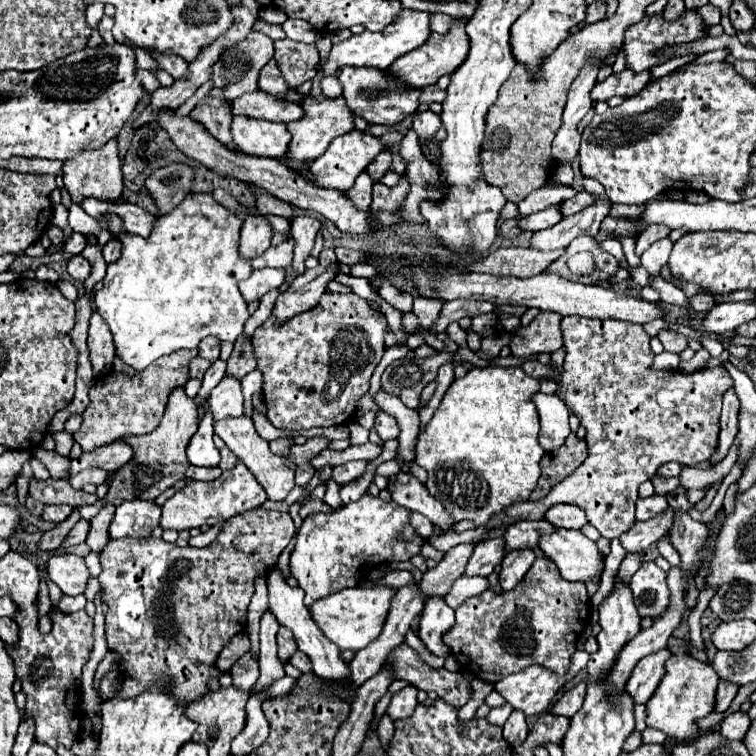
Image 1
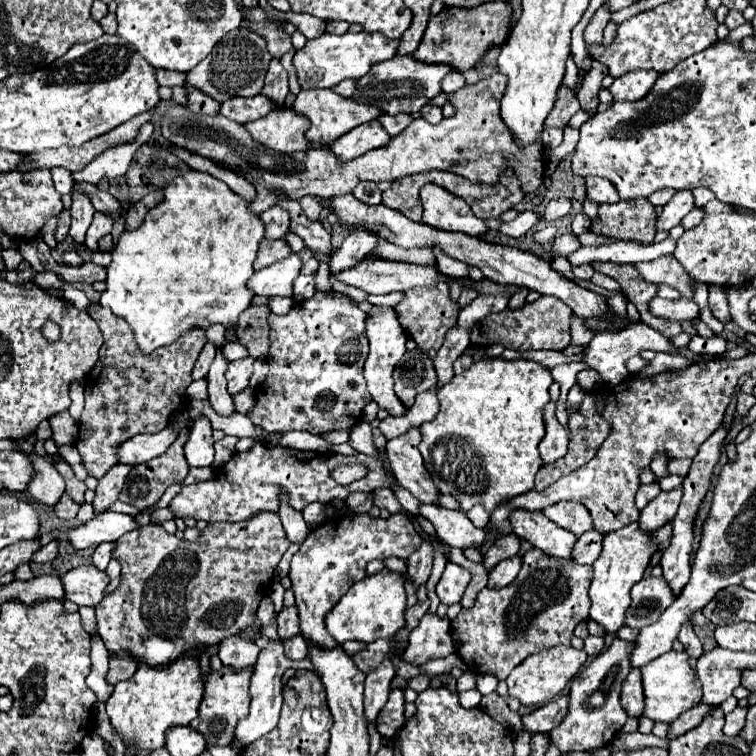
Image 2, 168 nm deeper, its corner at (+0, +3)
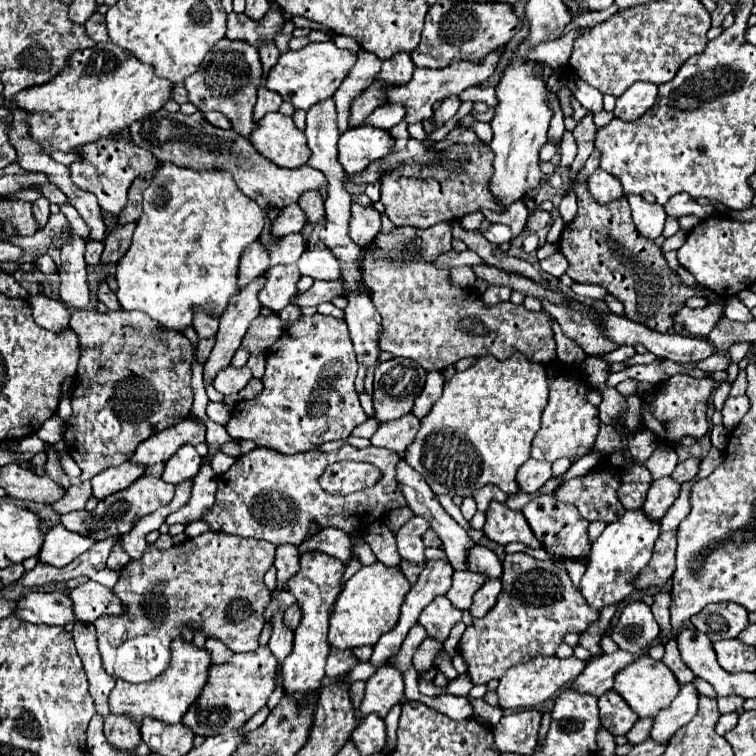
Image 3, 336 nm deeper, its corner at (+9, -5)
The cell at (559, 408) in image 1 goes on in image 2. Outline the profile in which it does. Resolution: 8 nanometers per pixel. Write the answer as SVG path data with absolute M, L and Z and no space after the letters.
M550 402L544 408L544 420L546 420L546 436L540 442L540 454L542 454L542 464L552 464L558 458L562 458L568 452L568 434L556 420L556 410L554 402Z

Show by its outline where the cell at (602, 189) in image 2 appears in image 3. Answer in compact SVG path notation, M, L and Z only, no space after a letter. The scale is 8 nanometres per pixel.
M597 170L593 176L589 176L587 190L601 206L607 206L613 200L621 198L621 184L617 182L617 178L613 178L611 174L605 174L603 170Z

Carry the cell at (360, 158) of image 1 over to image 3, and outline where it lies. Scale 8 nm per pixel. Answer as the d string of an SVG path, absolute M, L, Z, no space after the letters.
M357 126L339 136L339 162L347 172L365 170L365 166L369 166L369 162L383 158L385 154L391 152L391 148L393 148L393 140L385 130L375 128L375 126Z

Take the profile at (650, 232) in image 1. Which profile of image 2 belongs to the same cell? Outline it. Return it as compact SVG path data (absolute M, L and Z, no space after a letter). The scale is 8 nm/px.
M692 190L676 192L674 198L664 206L664 212L658 218L658 230L670 230L694 208L694 196Z

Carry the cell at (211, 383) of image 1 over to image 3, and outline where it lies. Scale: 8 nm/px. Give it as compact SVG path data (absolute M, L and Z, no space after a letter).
M191 444L181 446L165 464L163 480L171 484L181 484L185 480L191 480L201 468L201 456Z

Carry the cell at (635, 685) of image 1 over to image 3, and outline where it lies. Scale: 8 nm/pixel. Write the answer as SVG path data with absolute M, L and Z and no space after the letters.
M607 690L601 698L599 698L599 714L601 714L601 722L603 728L607 732L611 732L613 736L621 736L627 734L631 730L631 726L637 722L637 714L631 710L631 706L619 696L615 694L615 690Z

